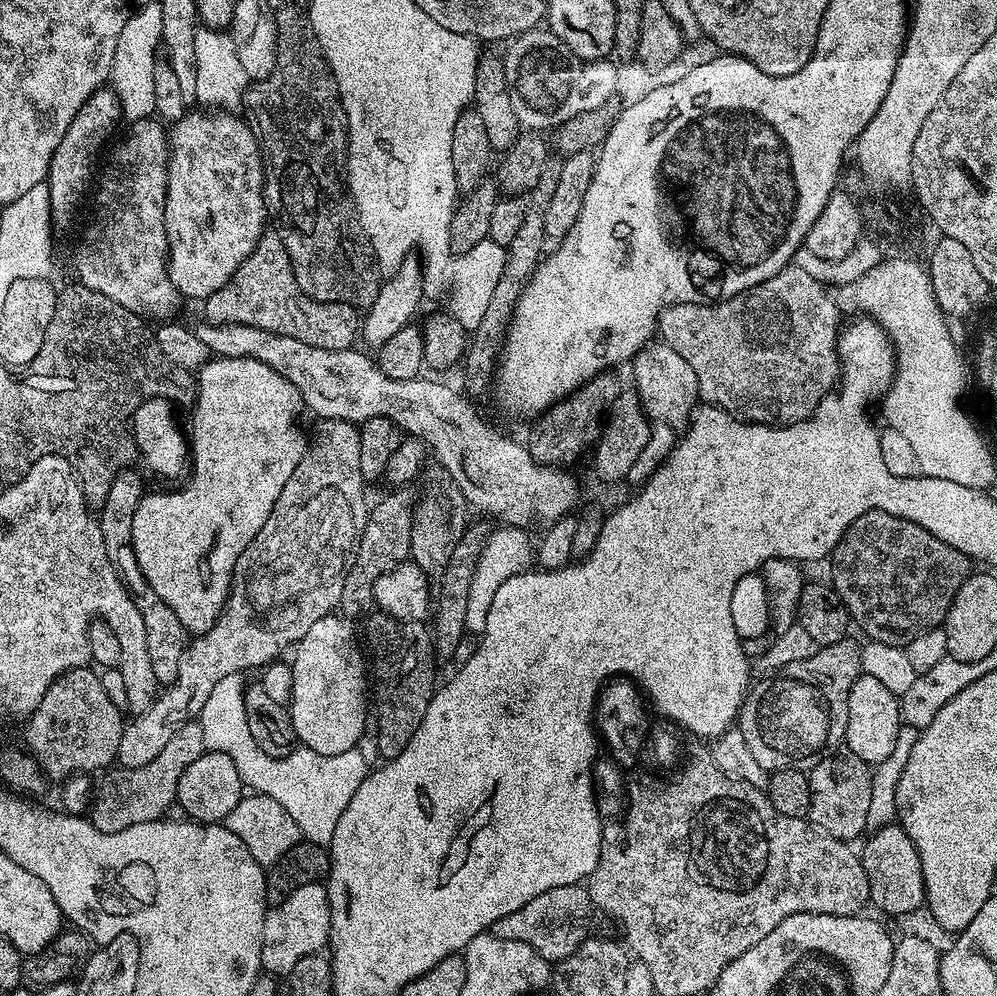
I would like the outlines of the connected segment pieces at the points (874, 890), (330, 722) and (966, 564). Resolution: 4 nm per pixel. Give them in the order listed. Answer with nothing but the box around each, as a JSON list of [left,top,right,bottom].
[[862,822,926,912],[290,614,370,756],[830,510,974,649]]

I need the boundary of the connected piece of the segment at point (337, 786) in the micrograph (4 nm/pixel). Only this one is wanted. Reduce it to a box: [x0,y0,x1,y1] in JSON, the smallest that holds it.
[198,672,370,845]

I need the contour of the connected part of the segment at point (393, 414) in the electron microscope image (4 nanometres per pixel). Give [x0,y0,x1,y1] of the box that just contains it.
[194,322,580,530]

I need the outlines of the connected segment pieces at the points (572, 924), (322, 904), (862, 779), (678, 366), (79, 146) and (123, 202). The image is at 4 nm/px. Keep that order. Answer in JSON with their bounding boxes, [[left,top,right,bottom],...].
[[490,883,594,962],[261,883,330,978],[807,750,872,842],[631,342,700,432],[46,86,122,226],[76,118,182,318]]

